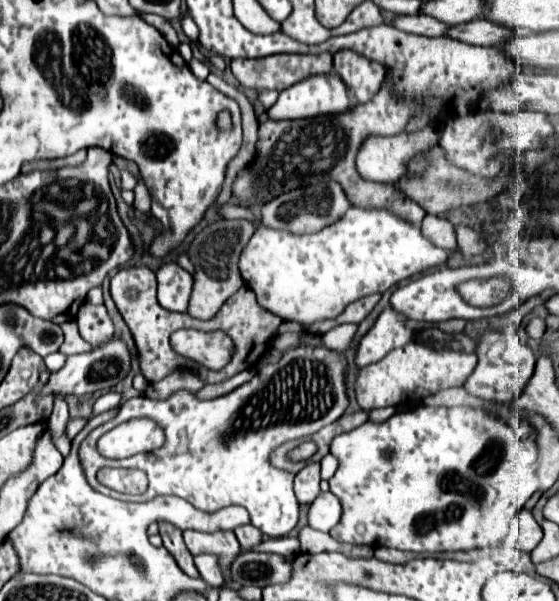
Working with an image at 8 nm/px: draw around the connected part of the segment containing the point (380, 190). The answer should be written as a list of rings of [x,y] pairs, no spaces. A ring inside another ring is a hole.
[[[382,84],[380,92],[374,100],[366,104],[358,104],[354,110],[338,116],[318,116],[310,120],[280,120],[280,122],[264,122],[258,128],[256,156],[244,166],[234,184],[232,184],[232,202],[240,206],[264,206],[266,202],[282,196],[284,192],[302,188],[306,184],[316,184],[322,180],[334,180],[342,186],[352,206],[358,208],[386,208],[396,212],[406,222],[420,224],[424,218],[424,210],[410,200],[404,192],[400,192],[392,184],[378,184],[362,180],[354,168],[356,152],[362,140],[370,134],[392,136],[404,130],[404,124],[410,120],[410,114],[416,114],[418,106],[396,100],[388,86]]]

